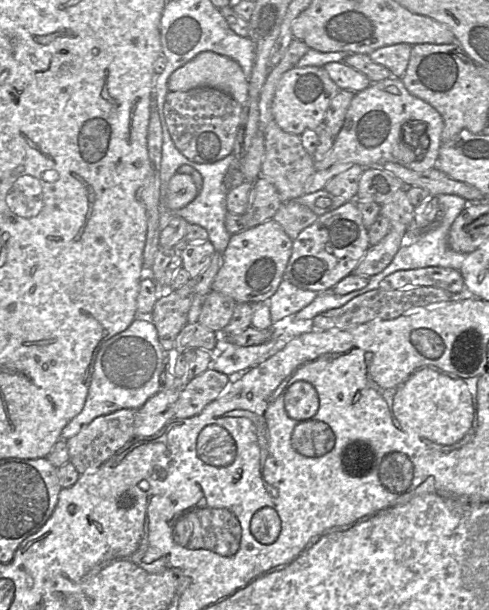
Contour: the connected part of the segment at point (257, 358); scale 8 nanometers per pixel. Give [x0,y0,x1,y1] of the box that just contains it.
[210,337,275,375]

